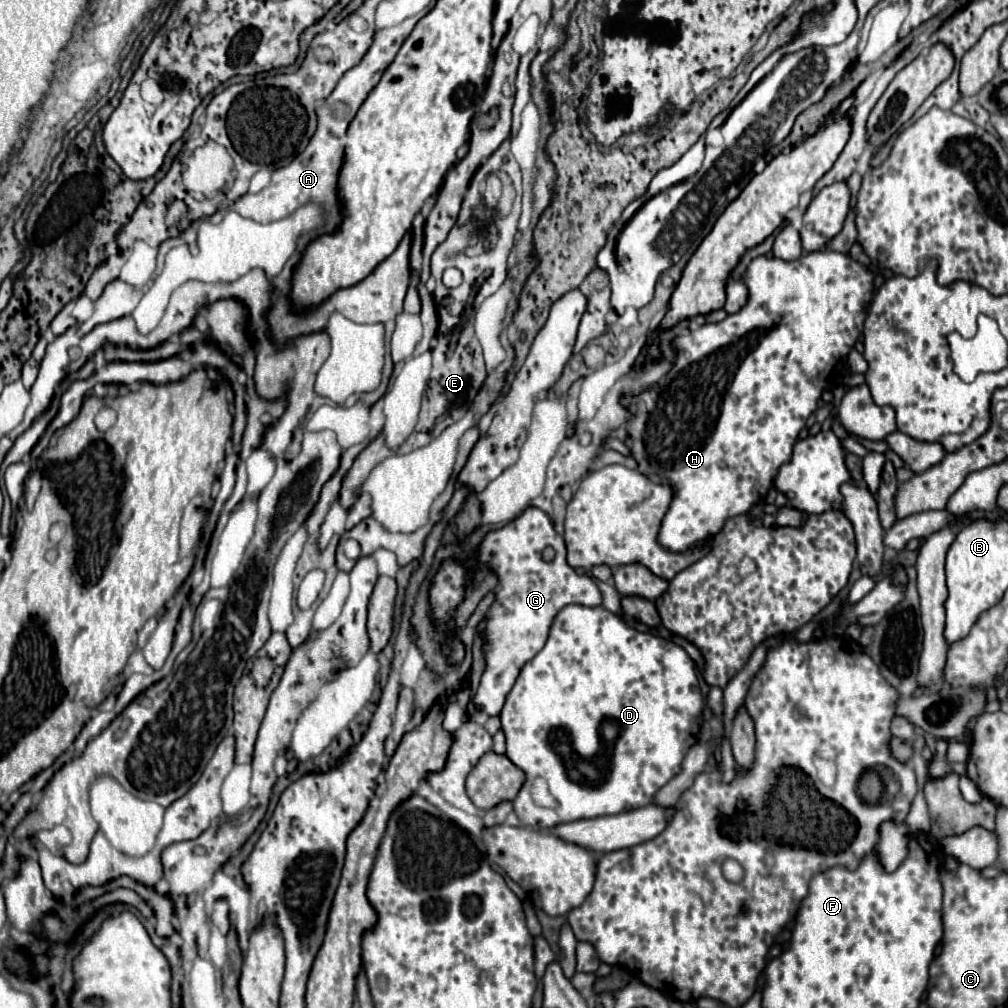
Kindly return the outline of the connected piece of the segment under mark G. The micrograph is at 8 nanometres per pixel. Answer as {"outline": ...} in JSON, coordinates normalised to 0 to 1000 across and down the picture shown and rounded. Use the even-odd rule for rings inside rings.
{"outline":[[[523,504],[515,514],[501,520],[497,526],[485,528],[477,542],[477,556],[485,563],[491,563],[499,581],[485,605],[485,639],[481,641],[483,663],[471,688],[473,702],[485,710],[491,710],[497,706],[517,661],[527,655],[543,637],[547,619],[555,605],[564,599],[594,601],[596,587],[584,571],[572,569],[563,560],[561,538],[551,528],[545,512],[535,504]],[[539,542],[547,542],[551,546],[549,558],[537,556]]]}

